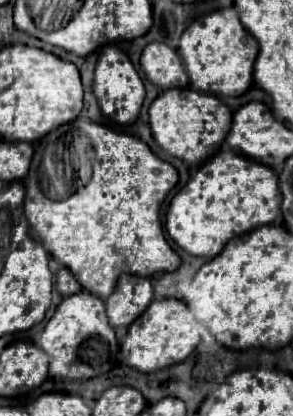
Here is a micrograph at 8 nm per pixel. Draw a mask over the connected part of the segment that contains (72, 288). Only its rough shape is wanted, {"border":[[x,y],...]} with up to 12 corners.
{"border":[[62,268],[56,276],[56,290],[62,296],[80,292],[78,280]]}

